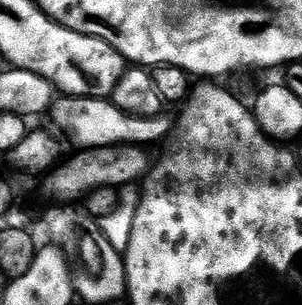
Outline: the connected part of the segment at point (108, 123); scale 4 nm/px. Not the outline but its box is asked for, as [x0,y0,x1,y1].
[51,95,168,150]

